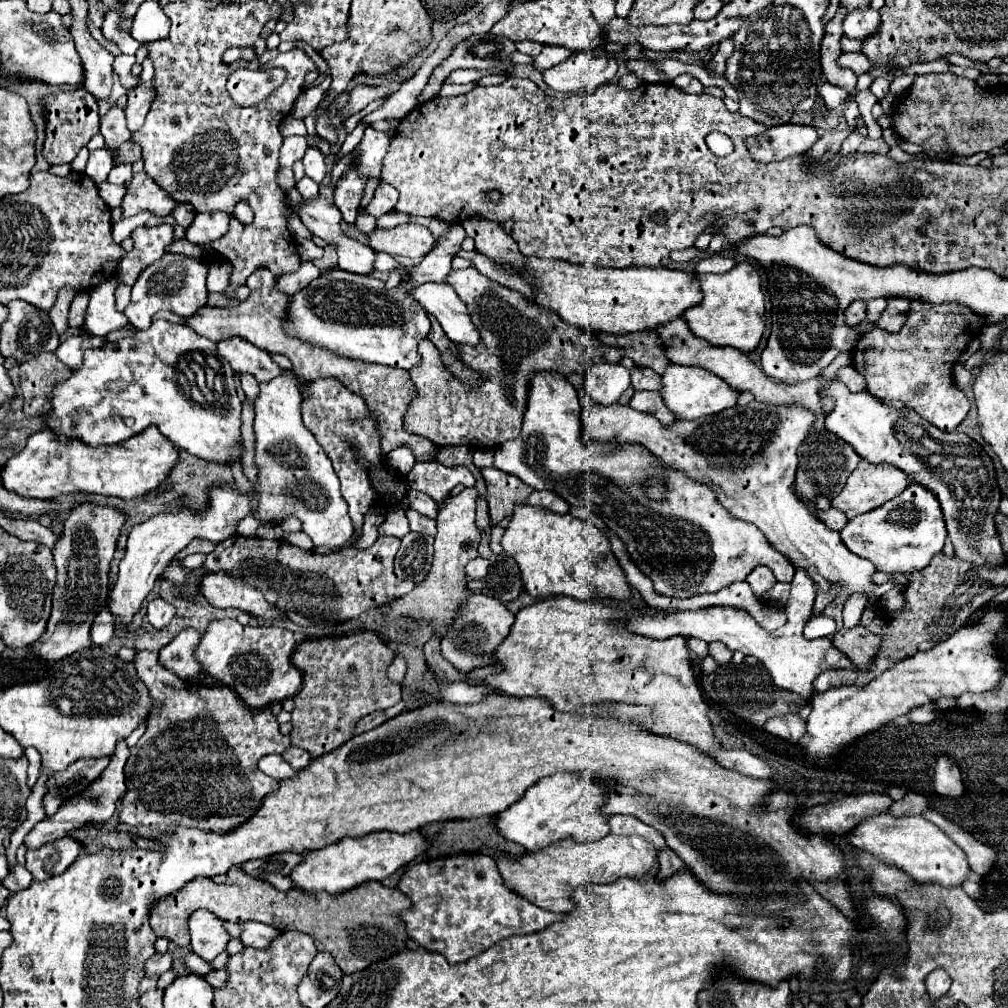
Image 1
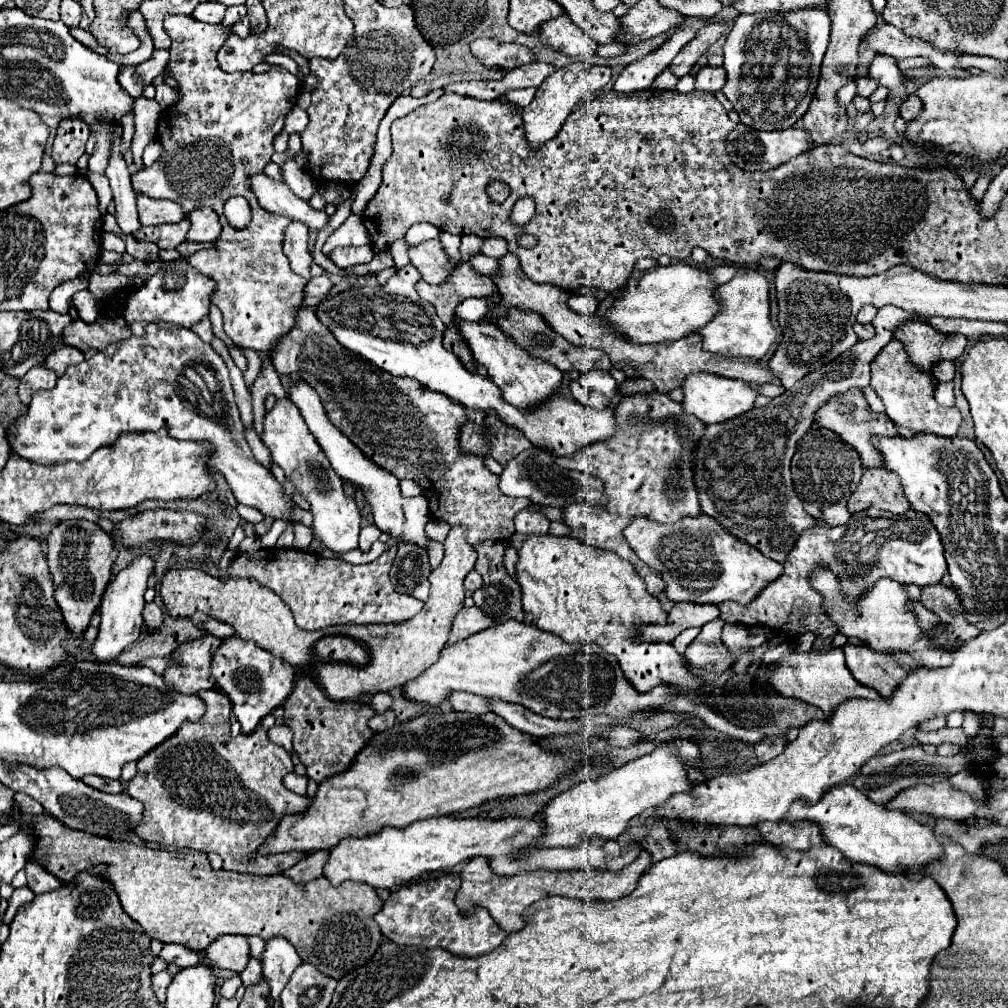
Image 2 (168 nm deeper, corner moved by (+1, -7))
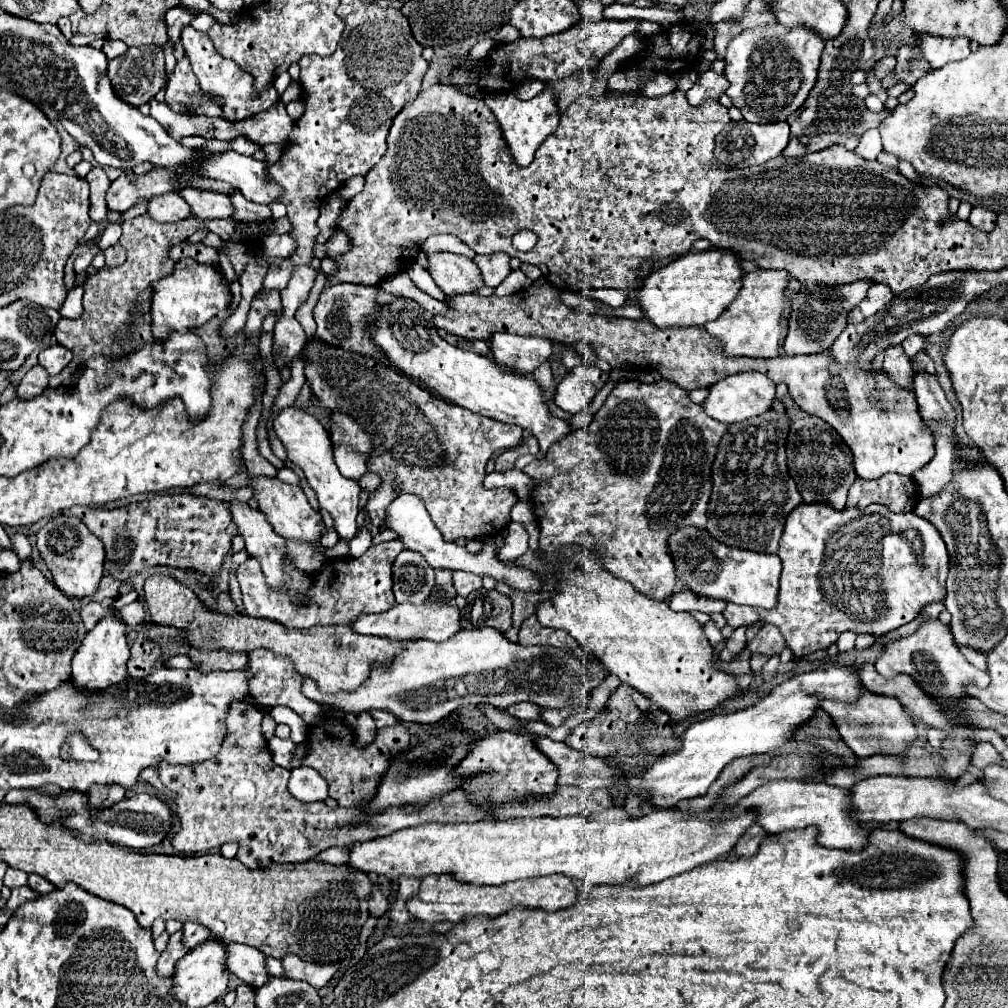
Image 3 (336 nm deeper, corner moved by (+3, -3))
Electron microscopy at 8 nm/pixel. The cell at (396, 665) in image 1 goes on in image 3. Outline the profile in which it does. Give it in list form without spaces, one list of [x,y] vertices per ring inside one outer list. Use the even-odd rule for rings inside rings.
[[[360,714],[358,718],[358,728],[356,728],[356,736],[358,736],[358,744],[370,744],[370,740],[374,740],[376,734],[376,724],[372,720],[370,714]]]

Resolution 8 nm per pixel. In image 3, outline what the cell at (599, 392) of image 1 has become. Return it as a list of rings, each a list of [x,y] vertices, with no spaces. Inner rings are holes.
[[[580,364],[558,384],[554,404],[568,414],[580,414],[594,400],[606,380],[608,372],[590,364]]]

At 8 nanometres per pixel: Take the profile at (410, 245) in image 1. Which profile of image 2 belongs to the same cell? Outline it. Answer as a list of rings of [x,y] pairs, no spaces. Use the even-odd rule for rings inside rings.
[[[438,238],[424,240],[416,246],[408,246],[408,256],[410,256],[412,266],[416,266],[422,278],[430,284],[442,284],[446,276],[450,274],[450,270],[454,268],[448,262]]]

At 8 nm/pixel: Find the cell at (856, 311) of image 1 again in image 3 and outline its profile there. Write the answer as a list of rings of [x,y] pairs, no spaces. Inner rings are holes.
[[[872,284],[866,298],[858,304],[858,308],[862,310],[864,316],[872,316],[876,314],[880,308],[884,308],[890,300],[892,300],[892,290],[886,284]]]

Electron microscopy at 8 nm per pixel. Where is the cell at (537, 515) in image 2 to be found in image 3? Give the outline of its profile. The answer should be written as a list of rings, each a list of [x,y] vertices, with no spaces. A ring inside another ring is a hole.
[[[512,522],[510,524],[510,532],[504,540],[504,546],[498,550],[498,560],[508,560],[508,562],[514,562],[518,560],[524,552],[528,550],[528,534],[524,530],[522,524],[518,522]]]

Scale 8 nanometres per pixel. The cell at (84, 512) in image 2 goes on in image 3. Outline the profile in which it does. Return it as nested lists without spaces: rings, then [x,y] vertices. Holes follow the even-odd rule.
[[[162,494],[114,510],[86,506],[74,506],[72,510],[104,542],[104,570],[118,582],[126,582],[150,566],[172,566],[216,576],[232,546],[232,536],[228,534],[232,516],[228,506],[206,496]]]

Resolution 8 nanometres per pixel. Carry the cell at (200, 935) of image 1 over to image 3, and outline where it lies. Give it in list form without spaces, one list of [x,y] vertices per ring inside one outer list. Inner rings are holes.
[[[228,944],[228,970],[252,988],[266,984],[266,956],[246,944]]]

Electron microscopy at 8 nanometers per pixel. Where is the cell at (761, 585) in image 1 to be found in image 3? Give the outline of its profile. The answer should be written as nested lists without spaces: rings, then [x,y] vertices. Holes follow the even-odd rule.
[[[800,504],[786,516],[784,532],[780,538],[778,556],[782,560],[780,596],[778,608],[742,608],[742,605],[726,604],[722,616],[732,628],[750,626],[754,622],[766,622],[780,628],[786,646],[796,660],[812,656],[816,650],[824,650],[838,640],[846,630],[854,634],[872,634],[876,638],[912,622],[920,610],[932,602],[944,602],[946,576],[948,576],[948,552],[940,538],[940,532],[914,512],[896,514],[882,504],[872,504],[864,510],[844,508],[834,510],[828,504]]]

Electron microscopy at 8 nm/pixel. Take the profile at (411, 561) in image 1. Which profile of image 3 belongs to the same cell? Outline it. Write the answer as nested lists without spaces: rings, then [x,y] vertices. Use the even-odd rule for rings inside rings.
[[[404,550],[394,562],[394,596],[396,602],[422,604],[434,588],[434,568],[418,556],[418,552]]]

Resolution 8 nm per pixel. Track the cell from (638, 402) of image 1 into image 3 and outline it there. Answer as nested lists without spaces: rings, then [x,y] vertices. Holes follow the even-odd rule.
[[[624,380],[618,382],[614,386],[614,390],[610,392],[610,396],[606,398],[604,406],[598,410],[598,414],[594,416],[594,420],[582,428],[576,430],[574,434],[570,432],[570,436],[564,436],[562,440],[556,440],[548,452],[544,460],[532,460],[524,472],[536,480],[536,488],[532,494],[532,510],[536,514],[536,522],[540,526],[540,552],[542,558],[548,562],[558,562],[556,552],[562,546],[580,546],[580,552],[574,552],[574,556],[570,558],[572,562],[590,562],[594,556],[600,560],[600,564],[612,572],[614,576],[628,580],[638,592],[644,592],[646,596],[654,598],[654,600],[666,600],[674,594],[674,588],[678,584],[676,578],[676,568],[674,568],[674,560],[672,554],[668,550],[668,538],[672,536],[672,532],[676,532],[682,526],[694,526],[694,528],[706,528],[706,508],[708,508],[708,500],[710,500],[710,488],[712,488],[712,480],[710,480],[710,468],[714,462],[714,456],[718,452],[718,440],[722,440],[722,436],[726,434],[726,428],[730,428],[730,424],[722,424],[710,416],[706,416],[706,412],[702,412],[700,404],[694,404],[688,396],[686,390],[682,390],[678,384],[668,382],[668,380],[658,380],[654,384],[644,384],[640,380]]]

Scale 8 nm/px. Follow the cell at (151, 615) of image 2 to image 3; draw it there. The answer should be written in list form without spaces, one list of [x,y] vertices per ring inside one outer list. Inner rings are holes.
[[[138,600],[132,602],[132,604],[128,604],[128,606],[124,606],[124,608],[120,610],[120,616],[122,616],[122,620],[126,620],[128,626],[138,626],[138,624],[142,624],[142,622],[144,622],[144,614],[146,614],[144,604],[138,602]]]

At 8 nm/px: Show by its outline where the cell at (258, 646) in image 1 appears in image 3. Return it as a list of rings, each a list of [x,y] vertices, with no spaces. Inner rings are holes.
[[[264,648],[252,650],[248,656],[250,656],[248,670],[254,674],[252,680],[250,680],[250,694],[252,694],[256,704],[260,704],[262,708],[272,708],[272,706],[278,706],[278,704],[288,706],[298,716],[302,716],[308,726],[318,724],[318,720],[324,720],[324,710],[318,704],[314,704],[312,700],[302,696],[302,692],[300,692],[302,674],[294,668],[294,664],[290,664],[290,660],[286,660],[286,656],[278,656],[270,650],[264,650]]]

